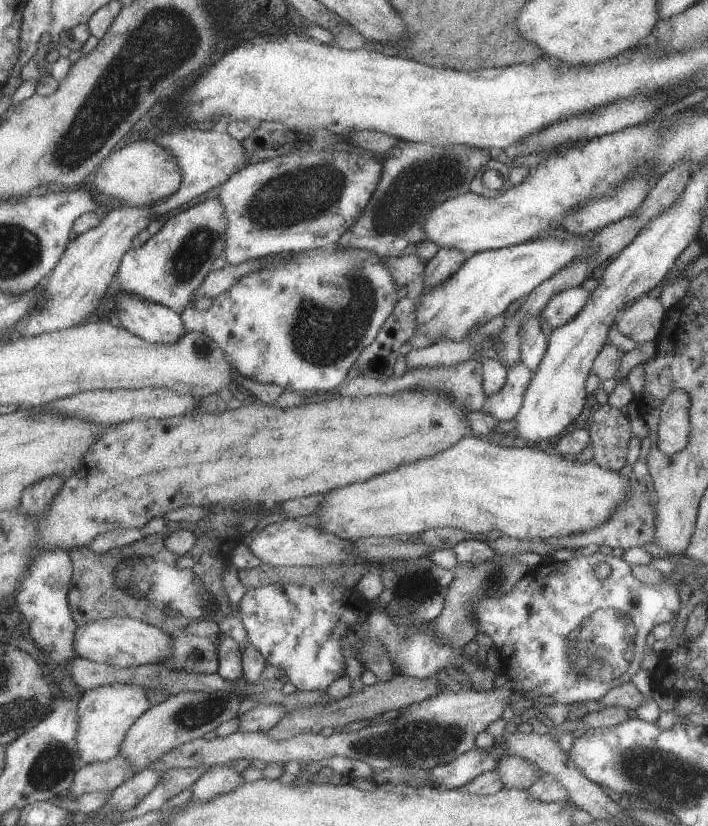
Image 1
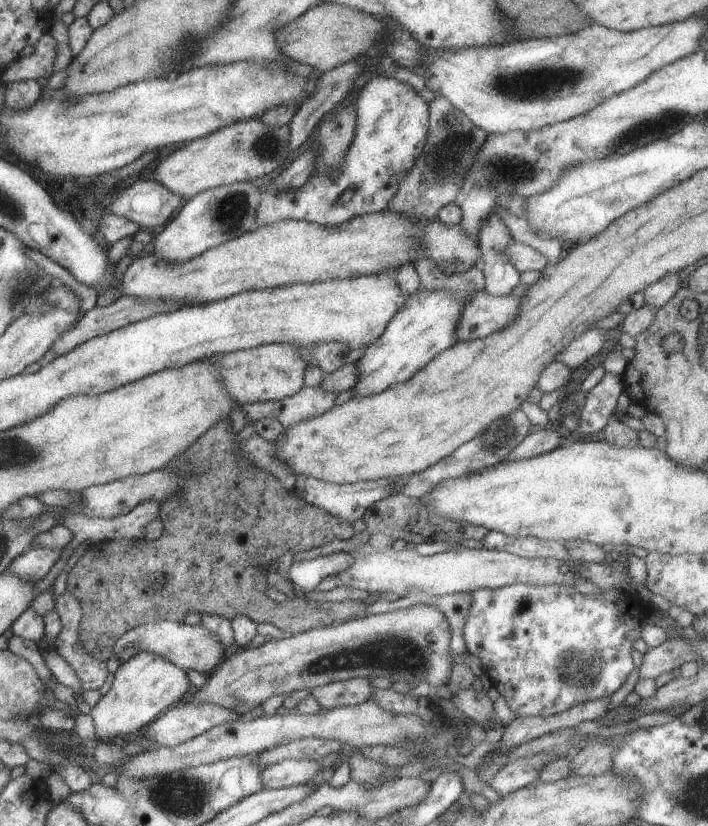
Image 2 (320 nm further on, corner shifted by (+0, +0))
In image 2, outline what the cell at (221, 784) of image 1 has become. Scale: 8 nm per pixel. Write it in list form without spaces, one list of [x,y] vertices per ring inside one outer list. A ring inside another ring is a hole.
[[[283,760],[263,768],[260,773],[260,782],[264,789],[281,789],[297,784],[307,784],[320,774],[320,766],[317,761],[307,760]]]

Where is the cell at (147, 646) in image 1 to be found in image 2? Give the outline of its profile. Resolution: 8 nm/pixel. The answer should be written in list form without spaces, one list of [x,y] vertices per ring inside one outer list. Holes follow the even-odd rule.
[[[173,621],[147,622],[131,628],[113,642],[111,655],[124,663],[141,650],[163,656],[165,660],[183,671],[195,670],[205,674],[211,673],[222,662],[224,654],[224,648],[215,638],[215,634],[211,634],[202,624],[191,626]]]

